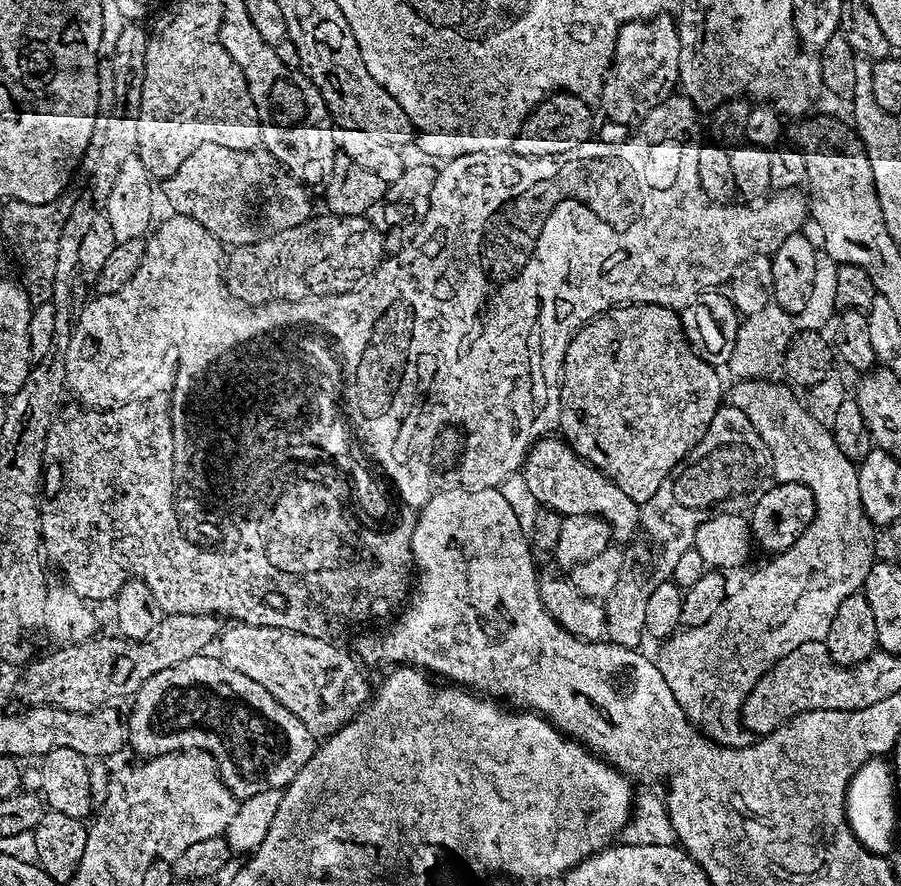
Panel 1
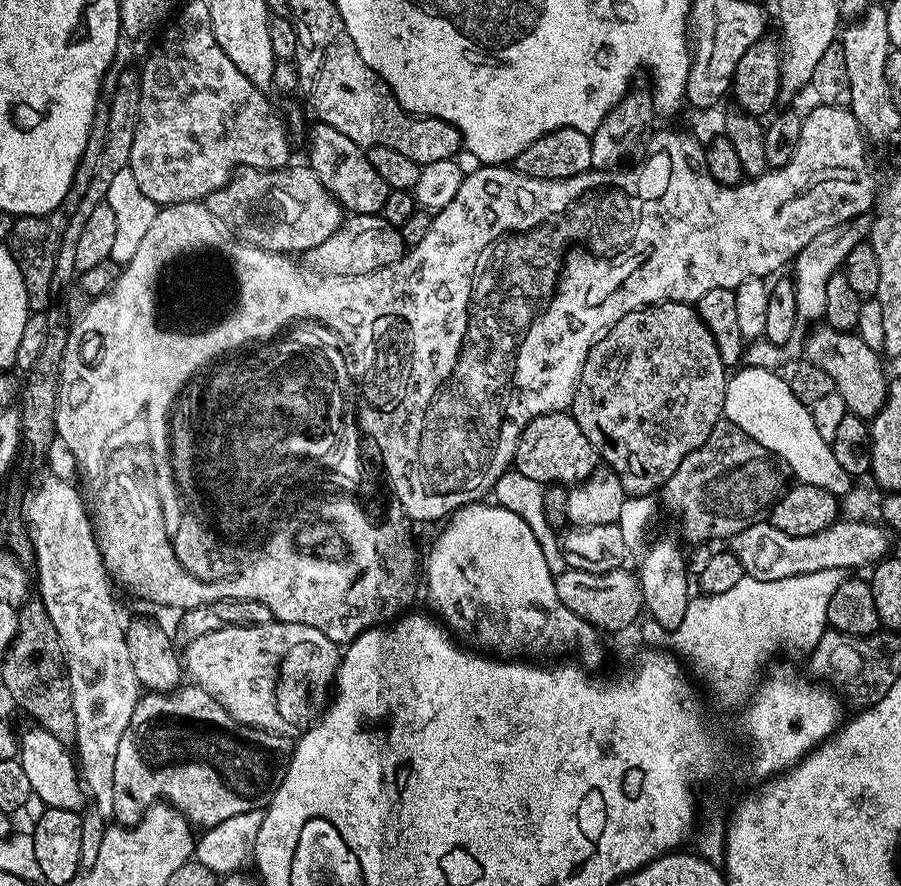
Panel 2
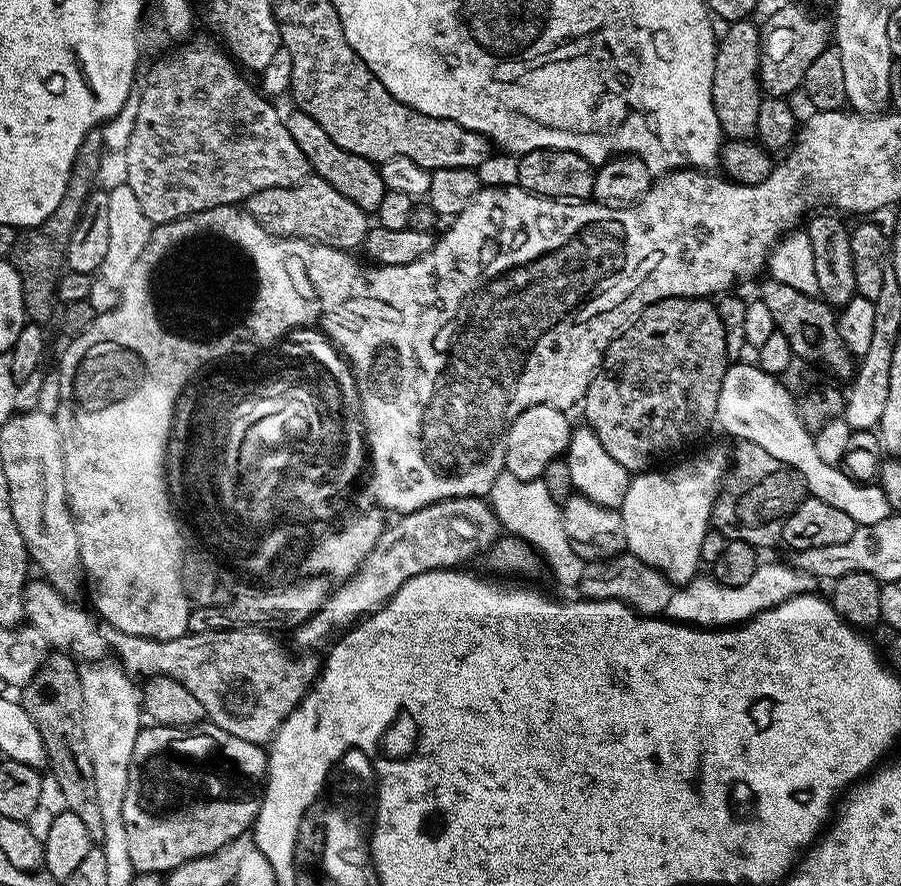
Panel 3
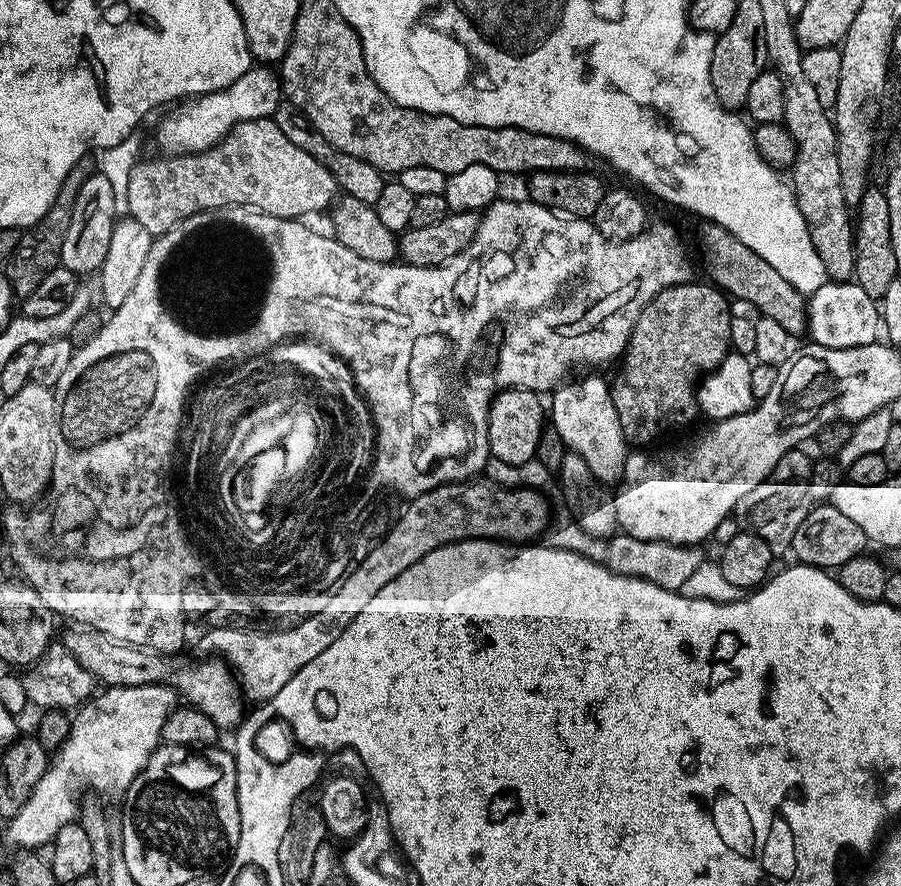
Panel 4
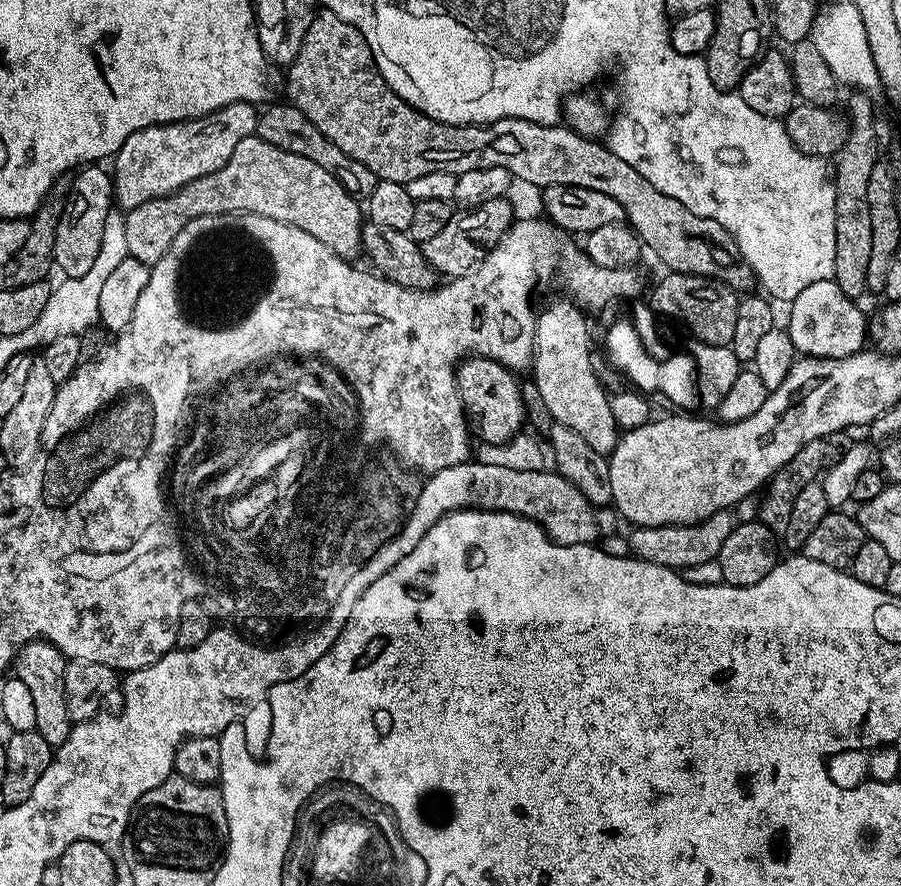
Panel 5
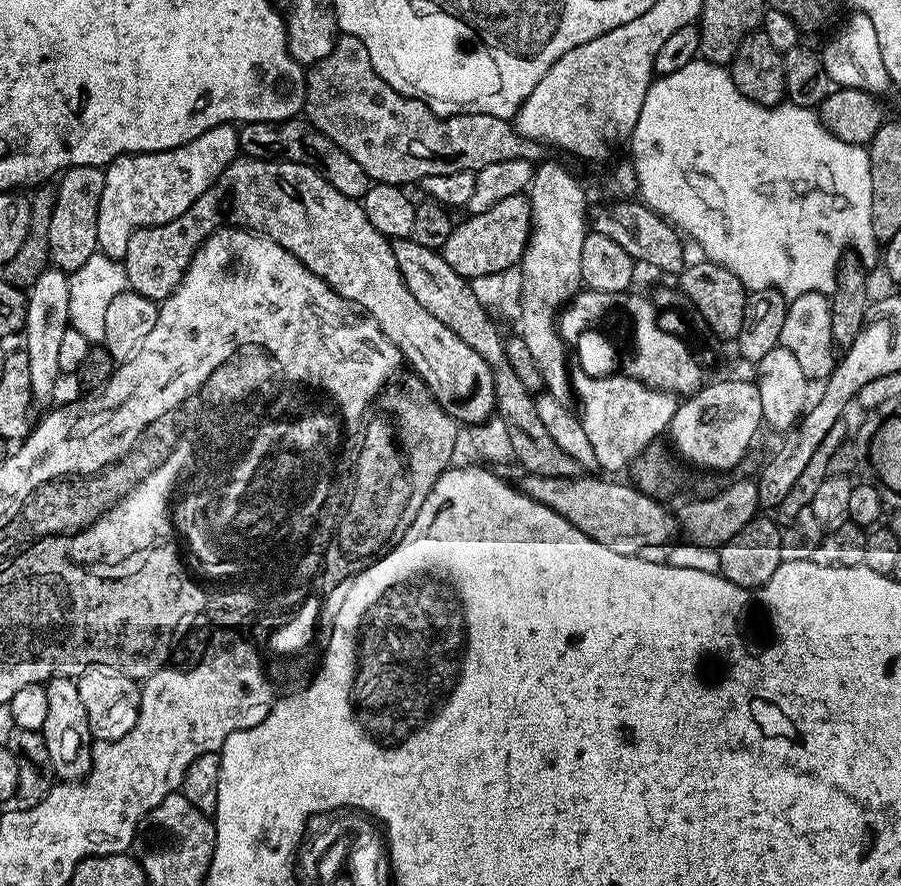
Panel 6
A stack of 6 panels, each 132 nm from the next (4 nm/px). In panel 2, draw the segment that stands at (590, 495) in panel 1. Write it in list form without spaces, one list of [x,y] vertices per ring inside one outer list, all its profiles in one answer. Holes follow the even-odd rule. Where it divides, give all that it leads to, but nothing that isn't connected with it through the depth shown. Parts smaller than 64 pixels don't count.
[[[567,411],[551,412],[531,420],[524,428],[516,447],[515,471],[534,478],[545,486],[575,486],[597,475],[598,457],[596,448],[582,434],[578,422]]]

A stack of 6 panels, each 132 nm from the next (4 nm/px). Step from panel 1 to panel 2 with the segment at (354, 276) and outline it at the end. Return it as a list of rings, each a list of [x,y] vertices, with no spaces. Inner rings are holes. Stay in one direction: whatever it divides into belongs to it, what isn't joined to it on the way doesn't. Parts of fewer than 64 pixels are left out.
[[[349,215],[341,223],[340,229],[330,234],[326,242],[322,242],[322,246],[312,249],[310,259],[317,264],[315,267],[323,275],[361,276],[398,262],[405,252],[406,245],[399,228],[390,226],[390,222],[386,222],[383,215]]]

